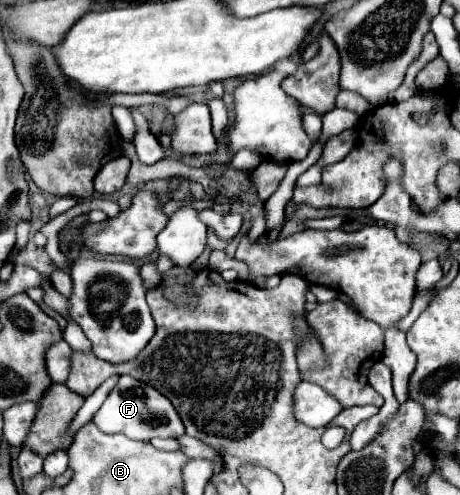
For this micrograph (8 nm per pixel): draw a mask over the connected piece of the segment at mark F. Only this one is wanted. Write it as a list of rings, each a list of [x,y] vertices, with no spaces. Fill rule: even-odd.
[[[121,376],[119,382],[109,392],[103,406],[95,412],[93,422],[99,426],[99,430],[107,434],[125,434],[131,440],[151,440],[151,438],[181,438],[185,434],[183,422],[171,402],[155,392],[149,384],[137,382],[131,376]]]

